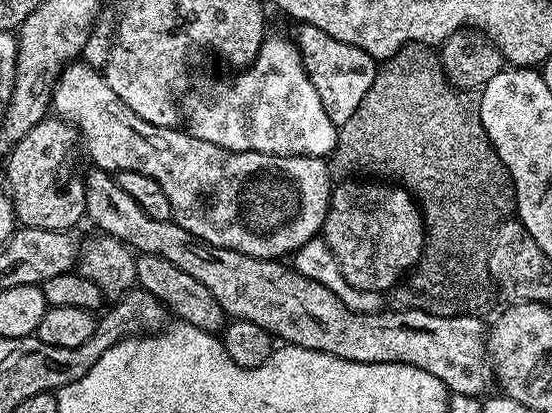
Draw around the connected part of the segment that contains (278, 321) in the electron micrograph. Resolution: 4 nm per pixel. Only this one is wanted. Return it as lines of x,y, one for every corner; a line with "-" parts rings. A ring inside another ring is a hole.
91,167
85,173
86,182
86,214
85,219
91,220
98,227
99,233
116,238
120,243
125,244
127,248
135,253
144,256
155,256
156,258
164,258
164,262
172,262
172,266
176,266
176,270
184,270
184,274
192,274
192,278
196,278
196,282
200,282
204,286
208,286
208,290
212,290
212,298
216,298
216,302
220,302
220,306
226,312
227,317
236,320
247,320
248,322
256,322
256,326
260,326
264,331
269,332
271,337
277,338
279,341
287,344
295,344
296,346
304,346
308,350
316,350
317,352
327,352
336,358
344,358
352,362
396,362
397,364
407,364
408,366
416,366
420,370
428,370
428,374
436,374
436,378
440,378
440,382
444,382
444,386
455,396
477,396
485,397
487,393
495,387
496,369
490,359
488,351
488,328
484,323
478,321
477,315
473,316
433,316
427,312
420,310
379,310
376,312
354,312
347,304
340,302
340,298
336,294
332,294
332,290
328,290
326,286
315,280
307,280
306,277
294,271
293,267
284,265
285,263
278,260
261,260
260,258
252,258
248,254
240,254
236,250
228,250
220,246
212,246
205,244
203,240
196,239
192,234
188,234
188,230
184,230
184,226
174,223
173,219
161,220
160,218
152,218
148,214
144,214
144,210
140,206
136,206
136,201
127,194
125,190
120,190
117,179
111,173
105,172
102,168

